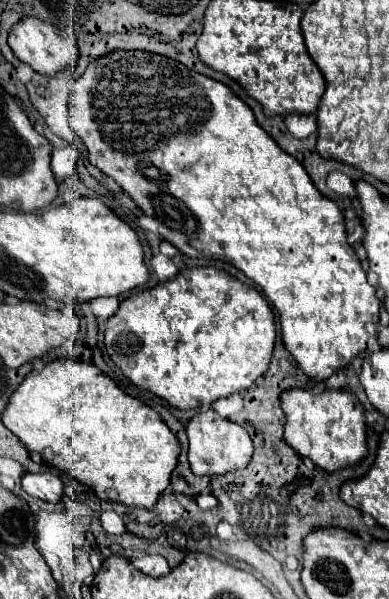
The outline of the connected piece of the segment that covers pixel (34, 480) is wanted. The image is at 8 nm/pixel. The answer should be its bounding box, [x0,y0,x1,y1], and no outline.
[21,473,63,503]

